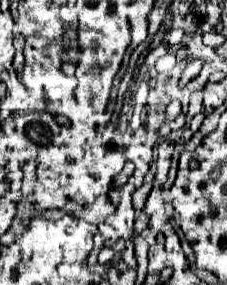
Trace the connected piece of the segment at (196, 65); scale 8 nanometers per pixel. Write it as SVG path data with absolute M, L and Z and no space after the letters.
M193 60L191 61L185 71L182 74L181 81L183 84L188 83L190 80L197 77L202 69L203 63L200 60Z

